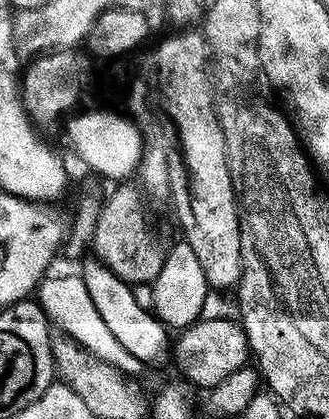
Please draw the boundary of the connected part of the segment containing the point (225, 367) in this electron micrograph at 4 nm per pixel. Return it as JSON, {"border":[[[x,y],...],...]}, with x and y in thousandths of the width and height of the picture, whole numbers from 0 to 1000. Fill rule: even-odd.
{"border":[[[614,759],[562,780],[523,826],[523,864],[547,883],[544,895],[593,924],[635,931],[681,909],[699,893],[745,876],[763,835],[742,780],[726,766],[693,759]]]}

